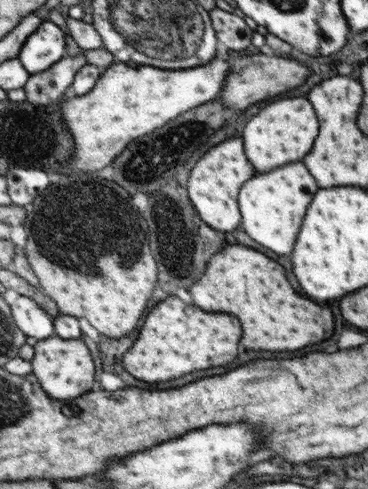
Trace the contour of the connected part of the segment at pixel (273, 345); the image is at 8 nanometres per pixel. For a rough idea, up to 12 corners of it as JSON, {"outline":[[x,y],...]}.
{"outline":[[249,247],[211,257],[189,289],[235,315],[243,345],[295,351],[333,335],[331,309],[303,299]]}

